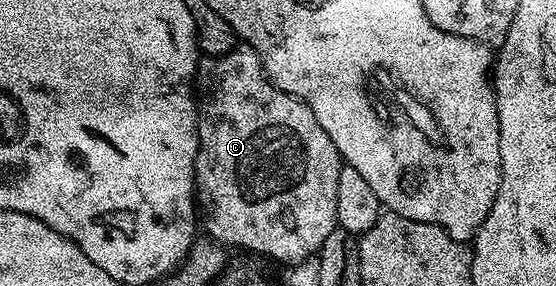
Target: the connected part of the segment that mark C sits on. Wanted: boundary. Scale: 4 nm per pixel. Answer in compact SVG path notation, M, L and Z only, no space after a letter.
M238 44L225 54L201 57L196 63L194 86L199 94L198 140L200 141L200 151L196 157L196 192L194 197L199 213L202 215L203 229L204 226L208 229L207 237L225 247L241 246L244 250L253 250L256 254L265 254L266 257L273 258L276 262L288 262L287 264L305 262L308 258L319 255L326 236L330 236L330 232L337 229L338 172L342 165L338 148L334 148L334 140L330 140L330 136L326 136L326 128L322 128L322 124L318 124L314 112L310 112L310 108L302 99L282 92L273 82L268 81L268 74L264 70L258 52L254 52L243 44Z

